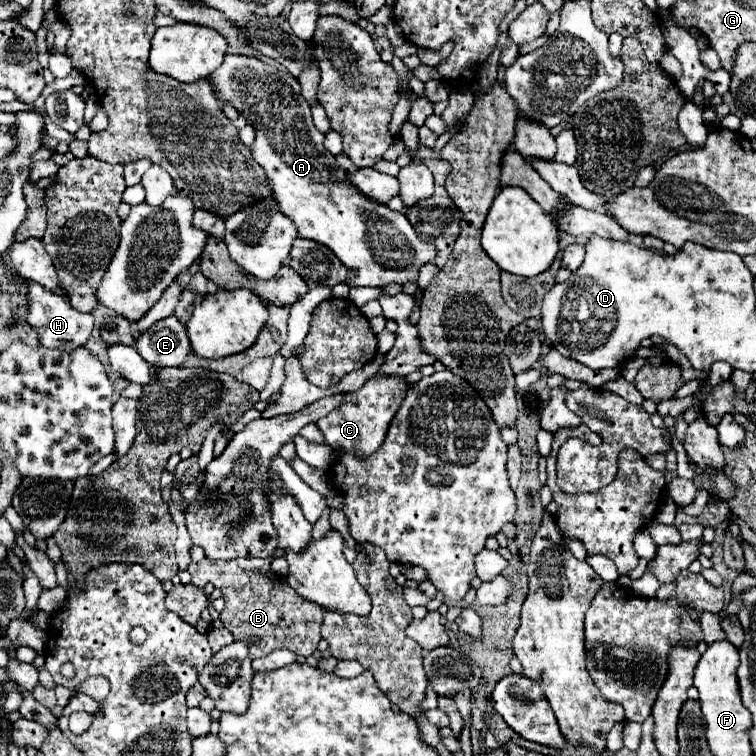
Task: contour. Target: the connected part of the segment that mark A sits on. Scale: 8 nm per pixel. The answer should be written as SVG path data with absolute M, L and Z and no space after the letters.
M228 54L222 66L216 72L212 72L210 82L216 86L218 94L228 104L232 104L244 118L248 118L254 124L256 142L252 144L252 156L266 170L266 176L274 190L274 200L278 202L282 212L294 222L298 236L320 242L326 248L330 248L338 256L338 260L348 268L346 284L350 288L380 286L392 282L404 286L406 282L418 280L418 270L436 258L436 246L420 240L416 230L402 212L394 212L384 204L376 204L364 198L364 194L356 194L356 188L348 186L346 172L340 168L332 168L338 164L336 160L328 158L330 154L322 144L324 136L312 124L310 104L304 100L300 84L292 74L276 66L264 64L256 58Z

